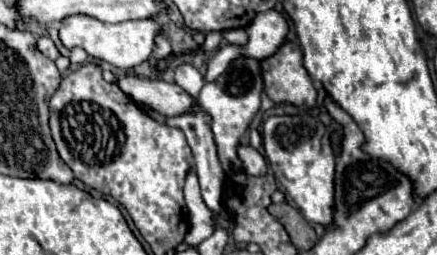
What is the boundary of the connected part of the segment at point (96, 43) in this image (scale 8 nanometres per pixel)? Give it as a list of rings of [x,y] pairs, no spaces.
[[[66,16],[60,24],[60,40],[66,48],[84,48],[92,58],[104,60],[112,66],[118,66],[122,70],[134,68],[142,62],[146,62],[156,46],[156,36],[164,32],[164,24],[156,18],[146,18],[146,20],[128,20],[128,22],[118,22],[118,24],[108,24],[100,22],[92,16]]]

